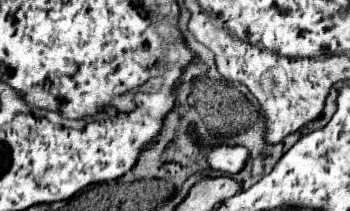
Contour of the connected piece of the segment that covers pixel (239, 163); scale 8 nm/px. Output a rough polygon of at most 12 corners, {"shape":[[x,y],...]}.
{"shape":[[244,146],[208,150],[208,162],[224,174],[238,174],[250,152]]}

